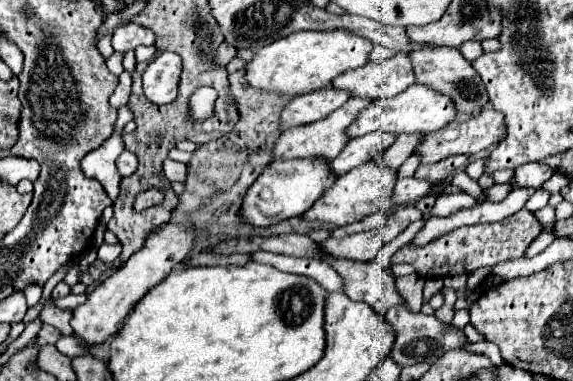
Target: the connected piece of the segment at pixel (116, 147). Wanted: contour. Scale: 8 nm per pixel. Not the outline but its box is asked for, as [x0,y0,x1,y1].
[81,135,124,199]

